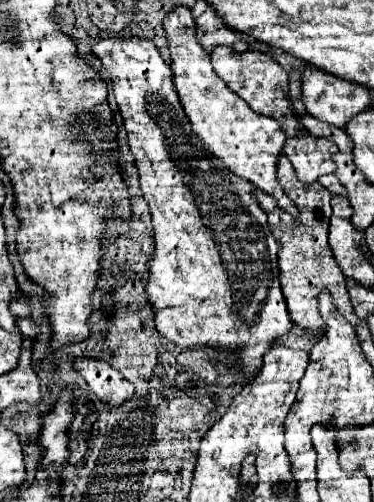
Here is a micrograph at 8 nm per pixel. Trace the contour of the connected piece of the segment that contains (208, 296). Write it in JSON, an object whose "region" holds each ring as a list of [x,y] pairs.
{"region":[[[106,38],[92,50],[110,74],[118,110],[128,132],[128,144],[140,172],[140,188],[152,212],[156,252],[148,264],[150,282],[146,292],[156,312],[156,330],[180,348],[208,346],[226,352],[240,350],[236,366],[254,378],[262,368],[262,356],[292,328],[278,280],[278,244],[268,228],[266,212],[254,198],[254,186],[230,172],[194,136],[174,92],[170,66],[160,58],[154,42],[144,38]]]}

